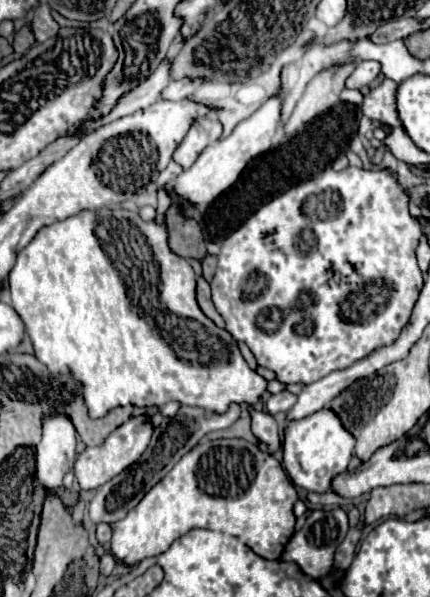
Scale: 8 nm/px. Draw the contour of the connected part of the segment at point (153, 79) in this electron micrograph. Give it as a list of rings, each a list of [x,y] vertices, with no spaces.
[[[164,59],[164,61],[160,63],[160,67],[158,67],[144,83],[140,83],[134,91],[126,93],[126,95],[118,101],[118,105],[110,111],[110,115],[106,115],[106,117],[100,119],[100,121],[88,123],[88,125],[86,125],[86,133],[94,131],[94,129],[100,127],[102,123],[108,123],[108,121],[120,119],[120,117],[124,117],[124,115],[130,115],[130,113],[134,113],[134,111],[138,111],[138,109],[150,107],[152,103],[156,103],[156,101],[160,99],[164,87],[166,87],[170,81],[172,81],[170,61]]]

